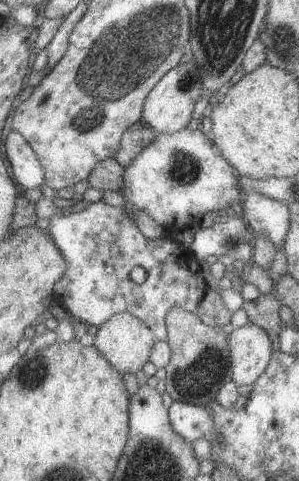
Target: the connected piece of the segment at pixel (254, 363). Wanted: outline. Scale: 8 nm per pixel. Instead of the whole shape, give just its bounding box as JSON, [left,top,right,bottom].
[228,323,274,386]

